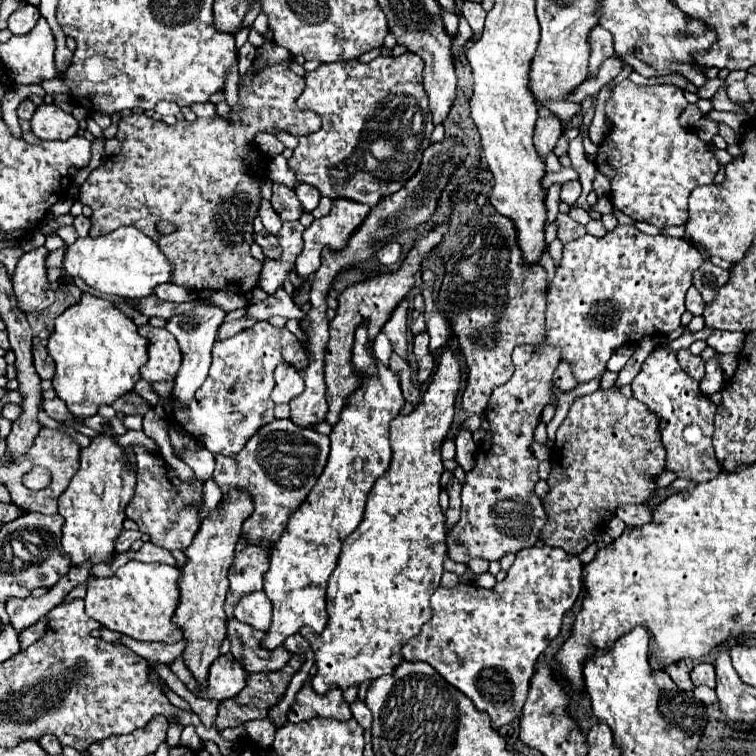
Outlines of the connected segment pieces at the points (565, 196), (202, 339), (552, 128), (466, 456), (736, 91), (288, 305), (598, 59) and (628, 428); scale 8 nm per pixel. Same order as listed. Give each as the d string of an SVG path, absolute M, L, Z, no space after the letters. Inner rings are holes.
M572 180L572 182L566 182L566 184L562 186L560 200L566 202L566 204L570 204L570 206L574 206L576 200L580 198L580 194L582 194L582 186L580 186L580 182L578 182L578 180Z
M200 304L194 310L174 316L166 322L166 330L174 334L174 338L180 344L180 350L182 350L182 366L178 370L178 376L174 380L174 390L172 390L172 396L178 402L180 410L184 410L186 404L194 400L196 390L200 390L200 386L204 384L204 380L208 376L210 362L212 362L212 344L216 342L216 332L218 332L218 326L222 324L224 316L226 316L226 312L222 312L220 308Z
M538 118L534 130L534 146L542 162L546 162L546 156L554 150L560 136L562 136L562 126L558 118Z
M462 432L456 438L456 462L464 468L464 472L468 472L474 466L474 452L476 452L476 444L472 440L472 434Z
M734 82L728 86L728 98L736 104L742 104L742 102L748 102L750 100L750 94L744 86L744 82Z
M280 288L276 294L268 296L264 302L250 304L246 308L246 316L244 318L248 318L248 320L268 320L272 316L284 316L284 318L300 320L300 318L304 318L304 312L292 302L290 294L286 294Z
M602 26L592 28L590 32L590 46L592 46L592 54L590 54L590 64L588 64L588 74L596 74L598 66L612 56L612 34L608 30L604 30Z
M618 388L596 390L580 396L570 406L566 420L556 430L556 442L552 448L552 472L548 478L548 494L542 498L546 510L546 524L542 528L540 542L546 546L562 548L568 554L580 554L598 534L604 532L608 520L612 520L620 504L642 504L654 490L652 478L664 470L666 452L660 442L658 416L652 414L642 402L624 398Z

